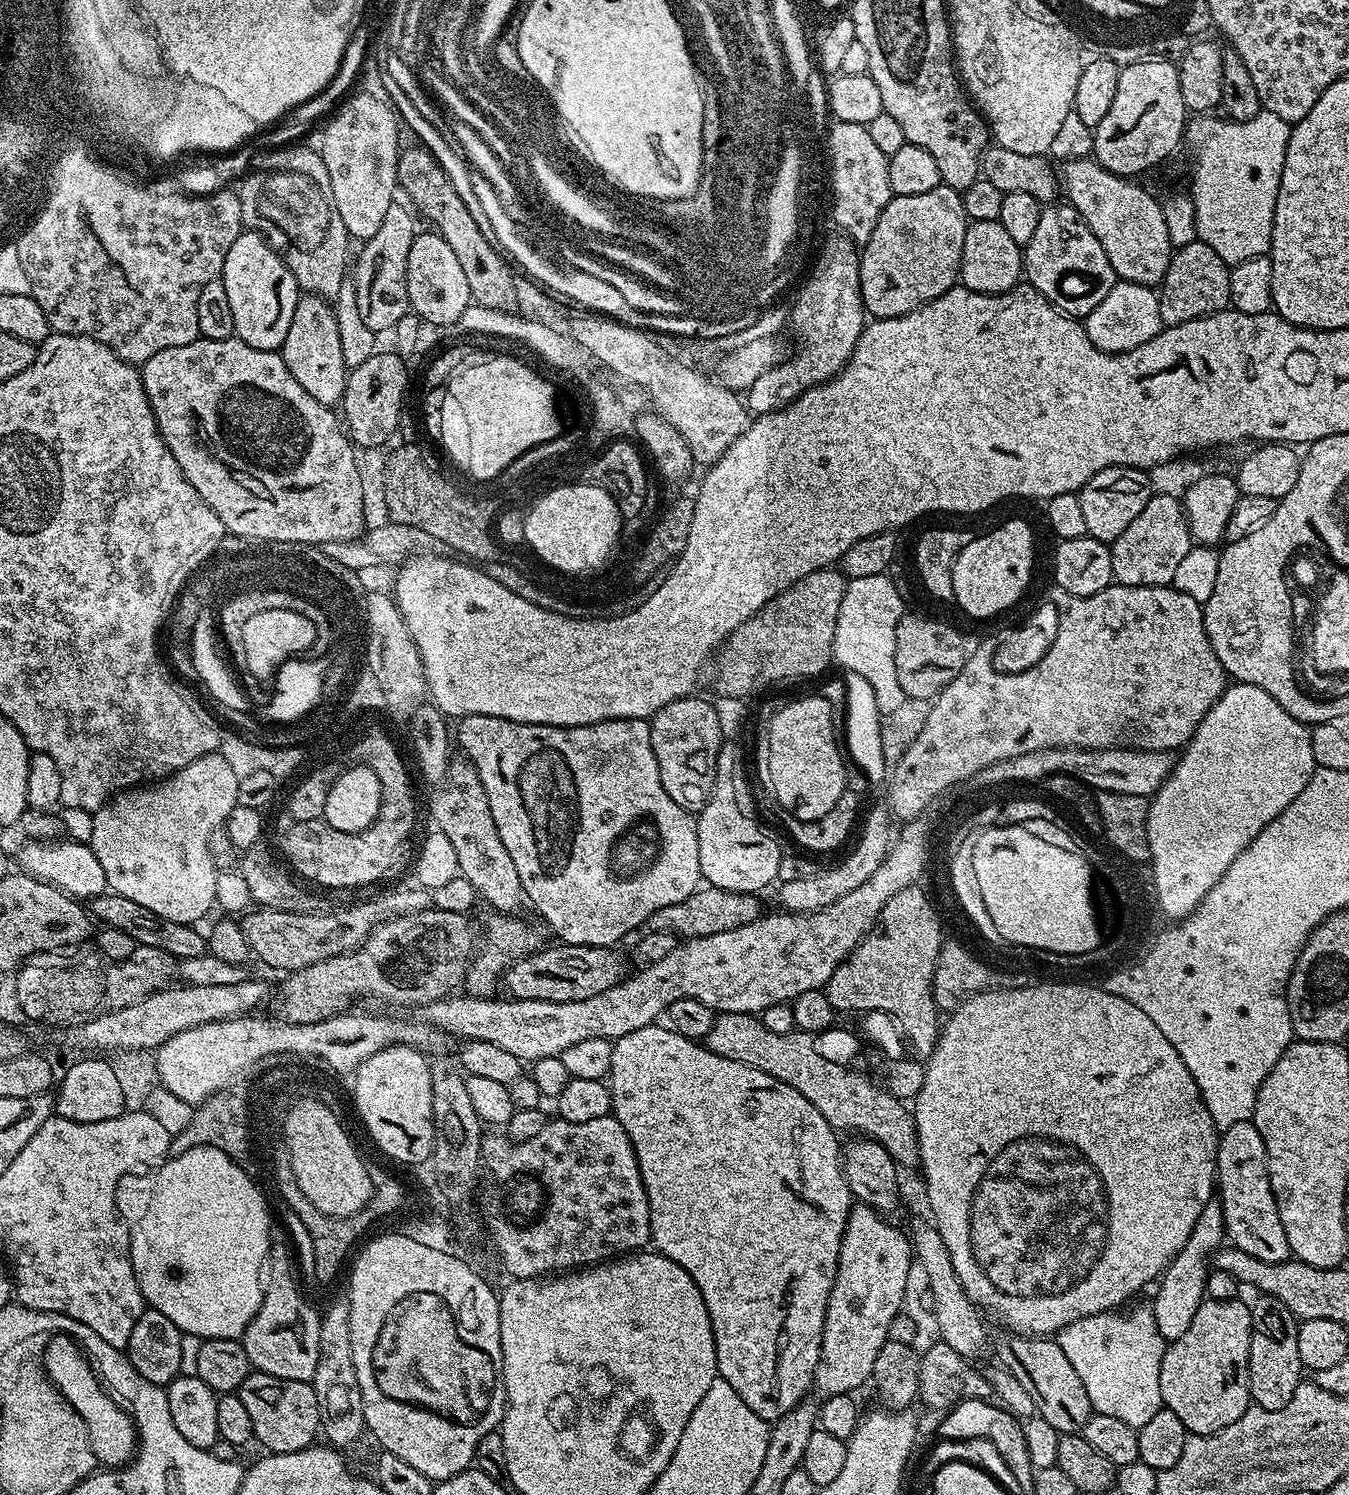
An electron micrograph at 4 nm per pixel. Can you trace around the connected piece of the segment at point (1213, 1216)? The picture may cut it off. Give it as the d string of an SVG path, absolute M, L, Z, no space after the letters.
M1213 1198L1202 1210L1202 1214L1198 1214L1198 1222L1194 1222L1194 1230L1190 1238L1186 1238L1186 1246L1177 1248L1175 1256L1171 1257L1170 1263L1163 1269L1158 1280L1160 1289L1150 1301L1154 1322L1158 1322L1158 1334L1162 1334L1164 1341L1171 1342L1182 1338L1194 1314L1198 1314L1198 1306L1206 1299L1210 1261L1225 1240L1224 1211L1219 1199Z

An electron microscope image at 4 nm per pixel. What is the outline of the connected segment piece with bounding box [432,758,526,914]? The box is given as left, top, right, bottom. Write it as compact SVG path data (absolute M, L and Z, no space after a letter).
M467 758L453 759L449 763L446 774L443 780L435 785L436 793L432 796L432 816L436 819L435 827L442 834L446 834L446 838L450 838L450 843L454 846L454 855L458 858L458 866L460 867L460 875L469 880L470 885L474 888L477 895L484 901L484 899L500 914L514 914L517 913L520 907L525 907L526 897L524 894L524 887L522 886L522 878L518 878L518 870L514 866L514 862L510 859L510 853L506 851L506 846L502 846L502 838L498 838L498 826L494 826L494 814L490 814L490 802L486 799L486 790L482 786L482 778L478 778L478 770L472 764L471 760Z

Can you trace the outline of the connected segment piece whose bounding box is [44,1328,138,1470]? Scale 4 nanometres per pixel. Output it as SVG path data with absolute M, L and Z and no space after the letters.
M56 1328L56 1332L50 1332L50 1348L48 1360L44 1362L44 1376L56 1378L66 1400L78 1409L78 1414L82 1416L86 1430L89 1431L90 1446L97 1461L108 1470L127 1465L138 1448L136 1425L131 1415L106 1391L88 1357L81 1352L78 1337L72 1336L72 1332L60 1332L60 1328Z

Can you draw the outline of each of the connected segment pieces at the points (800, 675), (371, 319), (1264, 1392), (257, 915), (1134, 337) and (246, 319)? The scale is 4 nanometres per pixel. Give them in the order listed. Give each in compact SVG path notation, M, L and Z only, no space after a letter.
M829 566L819 568L810 574L806 574L806 578L802 578L798 582L794 582L784 592L780 592L771 600L766 602L766 606L762 606L758 611L754 612L749 620L742 622L742 626L738 626L738 630L734 630L728 635L728 639L720 646L718 653L718 661L720 660L720 681L716 684L716 692L721 696L734 696L748 698L752 691L760 692L763 688L768 688L771 684L776 684L779 680L808 680L811 676L820 676L827 670L828 664L833 663L832 647L834 646L834 626L838 622L838 606L842 606L842 594L844 593L844 585L846 577L843 572L835 567Z
M393 202L389 210L386 210L377 233L361 245L362 250L356 262L355 279L360 316L367 328L375 334L382 334L396 325L410 310L405 272L416 229L413 213L407 205L404 206L400 205L400 202Z
M1261 1295L1252 1309L1252 1337L1250 1338L1250 1358L1248 1359L1248 1395L1251 1403L1262 1410L1282 1410L1294 1390L1302 1382L1300 1372L1305 1371L1302 1358L1298 1354L1298 1330L1300 1324L1289 1308L1282 1306L1278 1298Z
M419 886L411 887L405 892L384 896L381 900L368 900L365 904L353 903L343 910L323 914L290 914L269 908L252 910L242 920L244 937L247 938L251 955L255 959L257 956L262 963L269 964L272 968L281 968L281 973L284 974L296 972L314 962L341 956L344 952L355 952L381 920L387 920L390 916L402 916L405 912L421 912L423 908L429 907L429 893Z
M1117 279L1110 294L1106 294L1106 298L1102 298L1102 302L1098 302L1098 306L1094 306L1094 310L1090 310L1090 314L1083 317L1082 323L1090 342L1094 342L1094 346L1098 346L1098 350L1111 353L1134 350L1138 346L1142 346L1142 342L1150 342L1150 338L1154 338L1165 327L1160 313L1160 297L1157 289L1147 288L1122 279Z
M244 230L238 238L234 238L234 246L230 246L230 254L226 254L222 279L226 298L230 298L230 314L234 314L235 339L258 350L279 350L294 319L294 306L302 295L286 262L259 232Z

